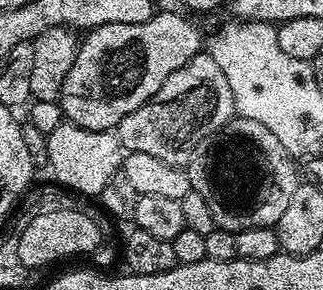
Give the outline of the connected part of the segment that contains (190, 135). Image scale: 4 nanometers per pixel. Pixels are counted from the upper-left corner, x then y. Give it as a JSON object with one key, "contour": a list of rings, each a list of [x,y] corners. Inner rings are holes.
{"contour":[[[202,52],[183,64],[179,72],[171,72],[163,88],[159,88],[159,92],[155,92],[147,104],[127,115],[115,127],[115,133],[126,151],[144,152],[156,156],[158,160],[167,160],[167,164],[188,167],[196,154],[209,147],[209,141],[234,114],[227,76],[223,76],[212,56]]]}

